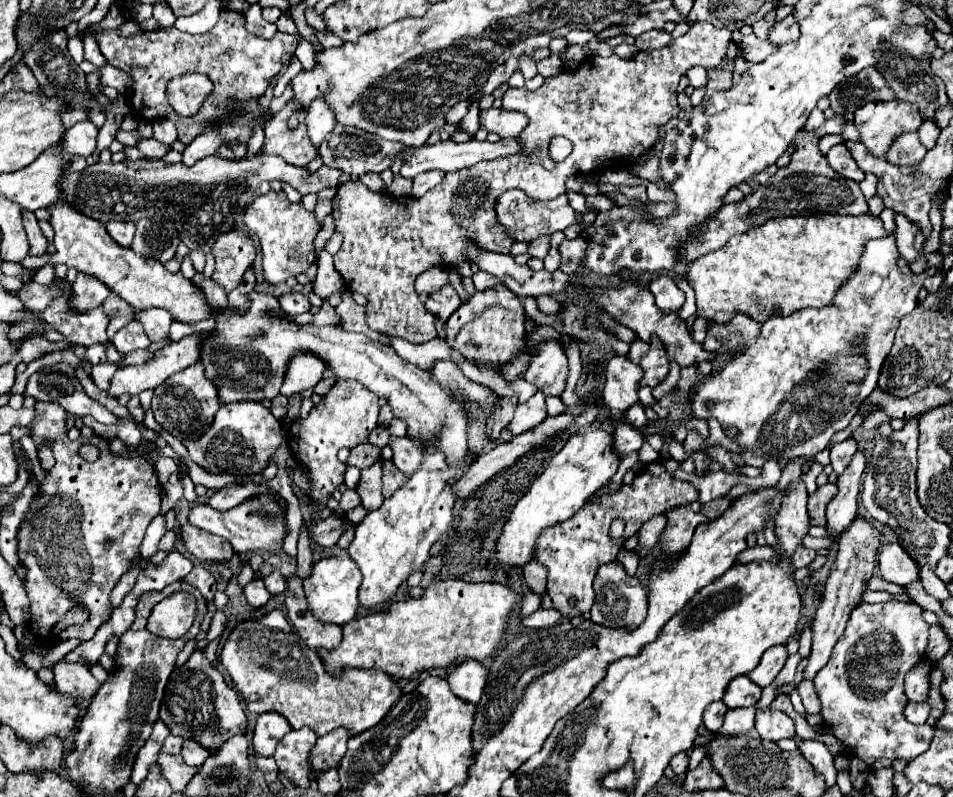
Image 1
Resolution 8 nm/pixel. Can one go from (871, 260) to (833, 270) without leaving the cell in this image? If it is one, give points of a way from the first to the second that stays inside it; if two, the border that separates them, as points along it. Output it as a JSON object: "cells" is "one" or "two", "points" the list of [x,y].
{"cells":"two","points":[[797,311],[804,308],[832,306],[836,292],[859,270],[859,261],[864,253],[866,244],[870,240],[888,237],[892,234]]}

